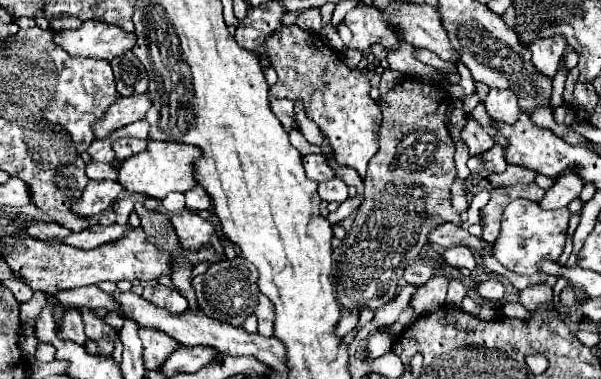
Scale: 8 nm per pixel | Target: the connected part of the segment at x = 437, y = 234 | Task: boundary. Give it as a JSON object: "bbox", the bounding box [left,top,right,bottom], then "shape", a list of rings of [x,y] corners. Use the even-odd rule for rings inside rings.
{"bbox":[429,222,493,258],"shape":[[[445,222],[441,226],[437,226],[431,234],[429,234],[429,242],[431,244],[439,244],[443,248],[449,248],[449,246],[467,246],[471,250],[475,250],[481,258],[485,256],[493,256],[491,254],[491,244],[485,244],[481,242],[481,238],[477,236],[471,236],[465,228],[459,228],[451,222]]]}

